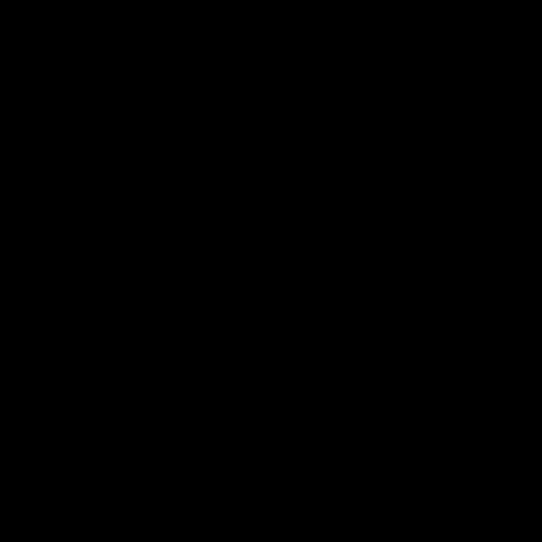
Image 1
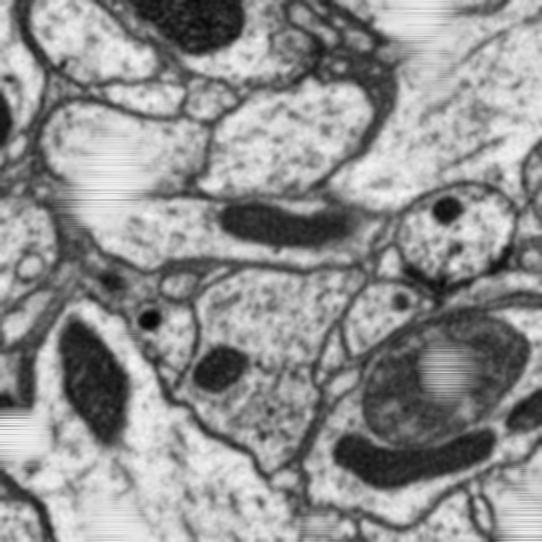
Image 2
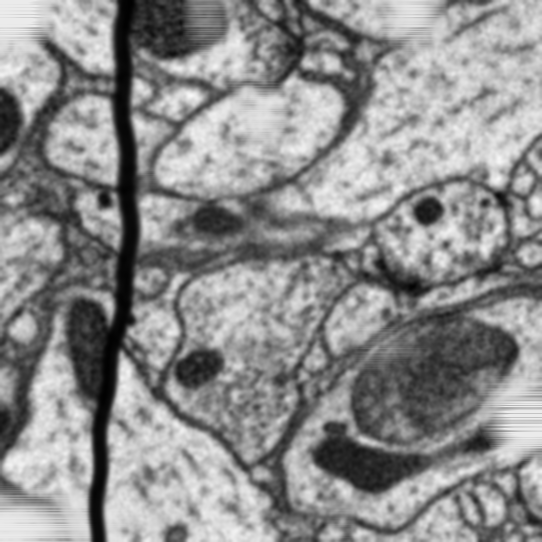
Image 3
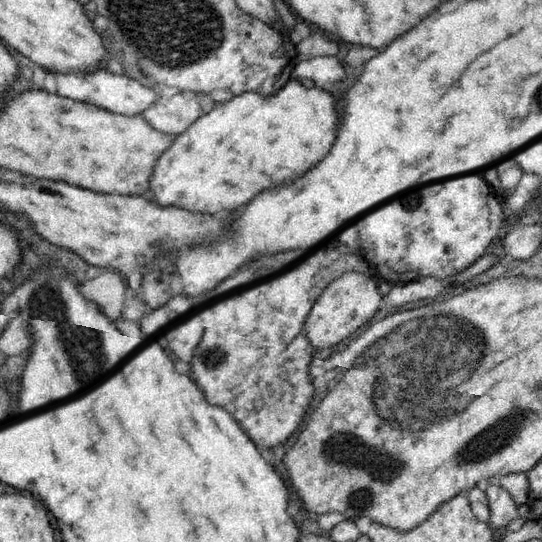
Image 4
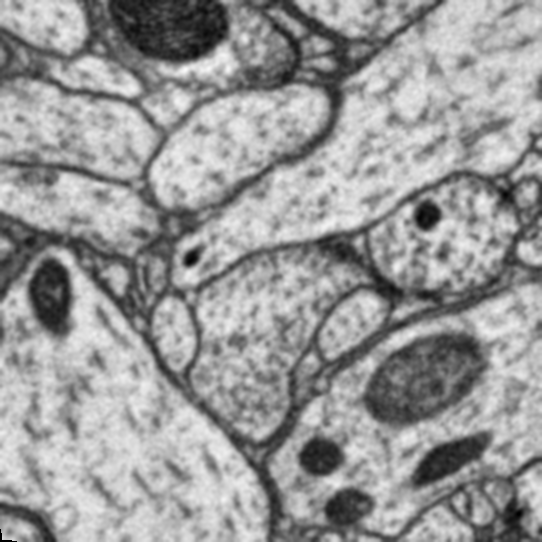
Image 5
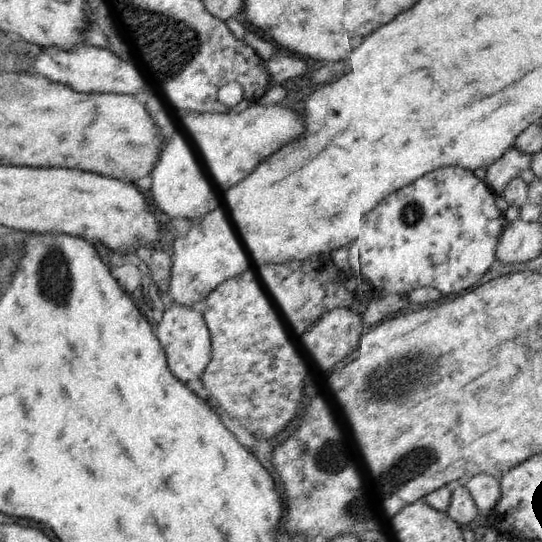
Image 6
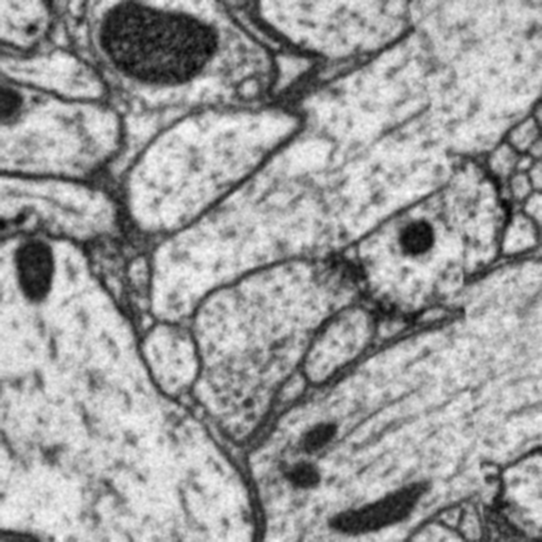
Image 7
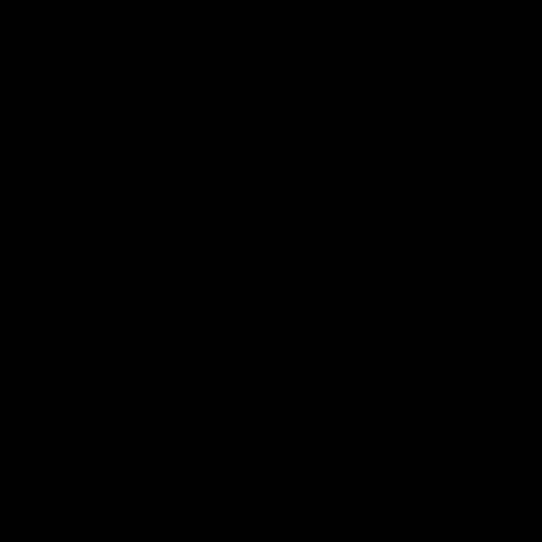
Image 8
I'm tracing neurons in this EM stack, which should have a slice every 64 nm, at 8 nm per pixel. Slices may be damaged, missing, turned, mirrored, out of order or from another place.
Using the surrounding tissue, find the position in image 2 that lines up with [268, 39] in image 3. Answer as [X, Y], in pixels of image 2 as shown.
[281, 40]

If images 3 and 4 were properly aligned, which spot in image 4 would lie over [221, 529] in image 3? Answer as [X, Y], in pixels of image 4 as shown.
[247, 522]

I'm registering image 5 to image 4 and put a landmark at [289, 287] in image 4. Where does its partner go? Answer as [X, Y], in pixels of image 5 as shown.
[309, 301]

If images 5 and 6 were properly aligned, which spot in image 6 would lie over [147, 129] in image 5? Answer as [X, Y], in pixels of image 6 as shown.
[165, 130]

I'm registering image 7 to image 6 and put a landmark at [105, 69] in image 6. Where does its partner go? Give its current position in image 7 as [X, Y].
[91, 82]

